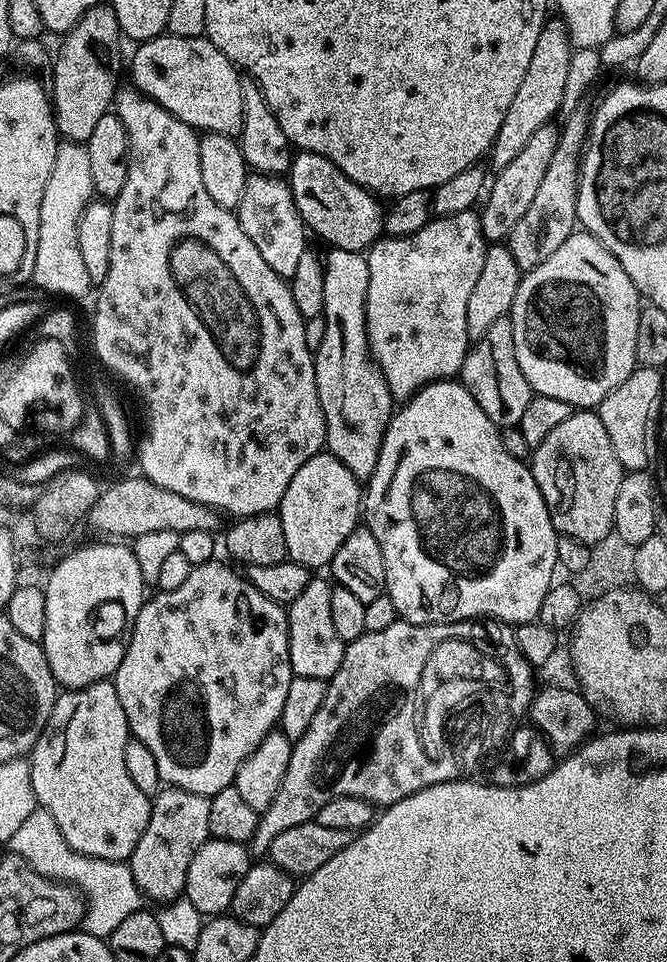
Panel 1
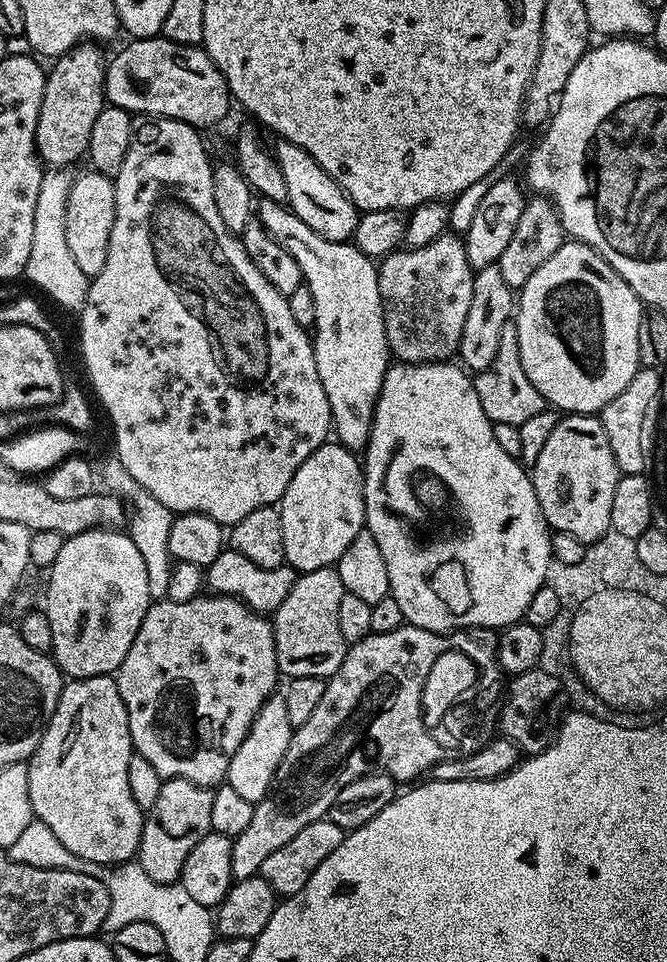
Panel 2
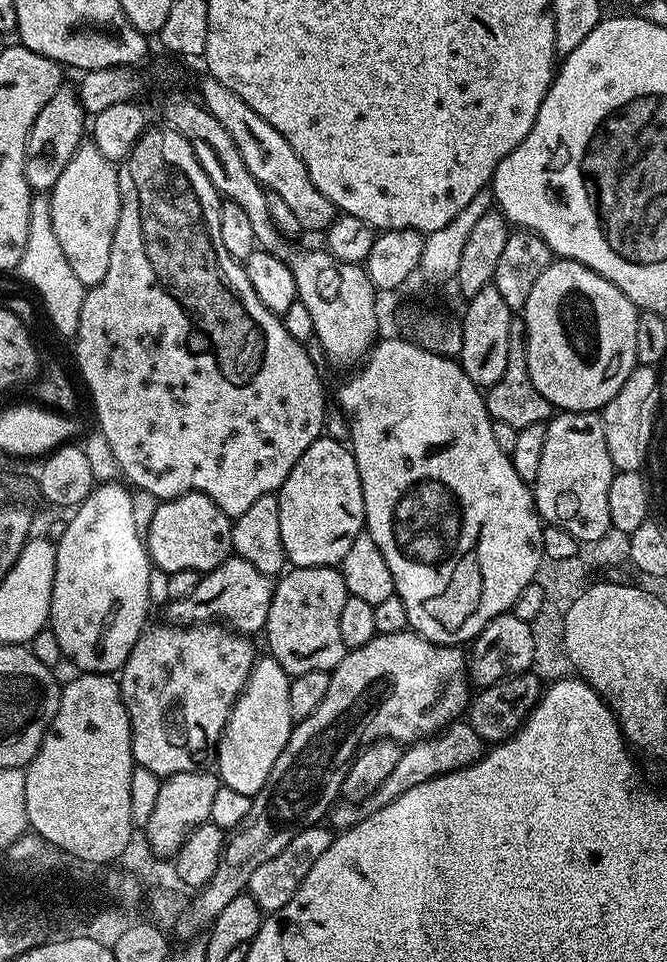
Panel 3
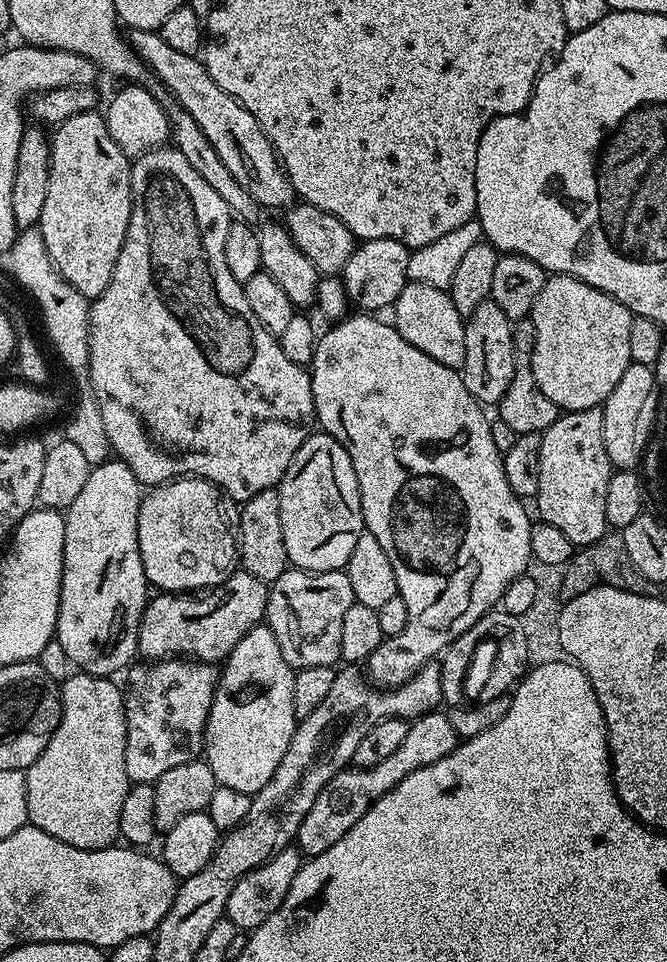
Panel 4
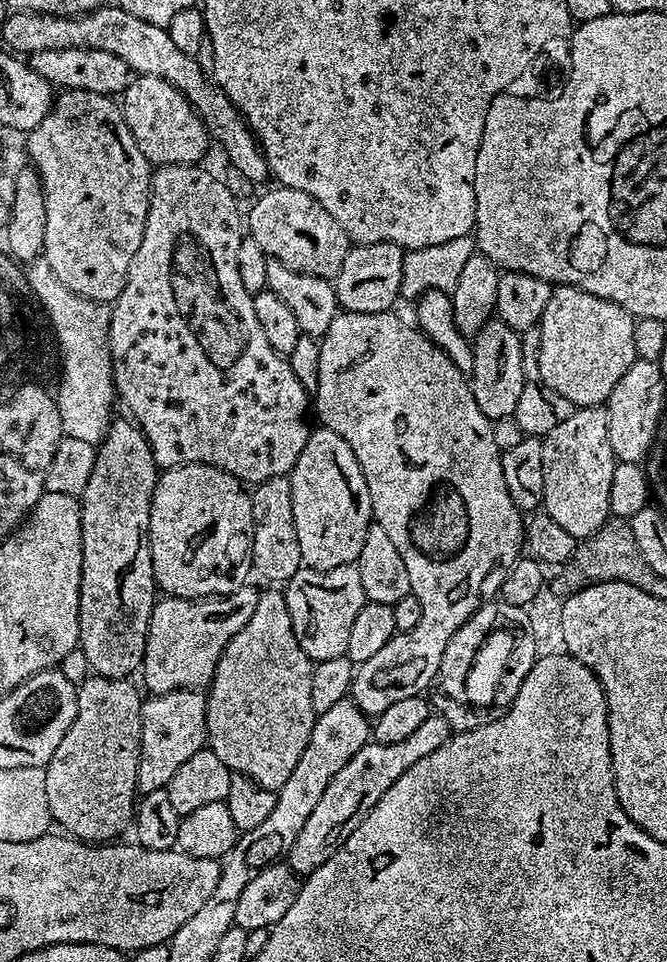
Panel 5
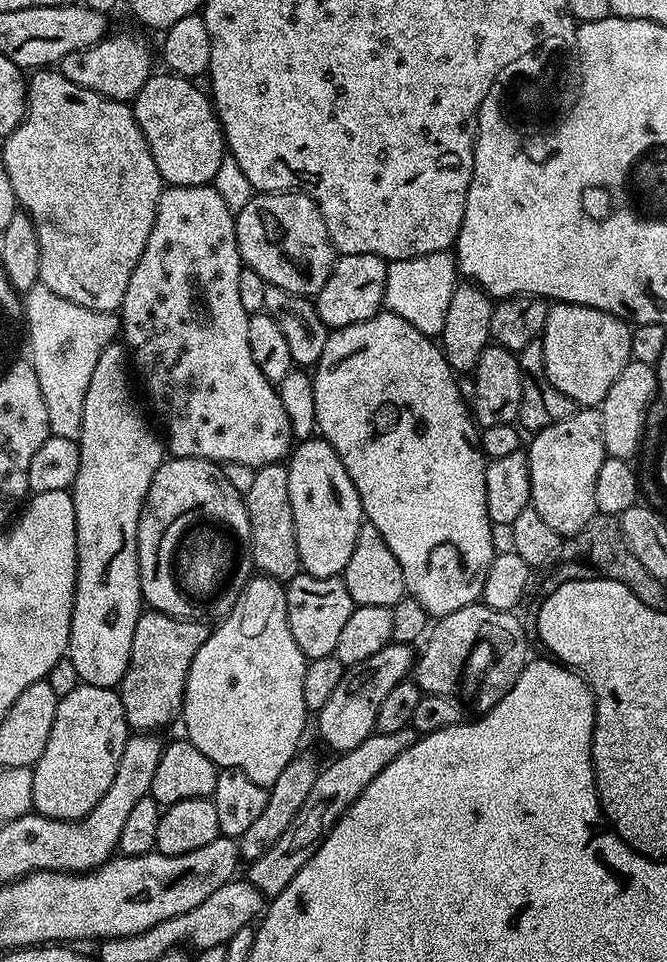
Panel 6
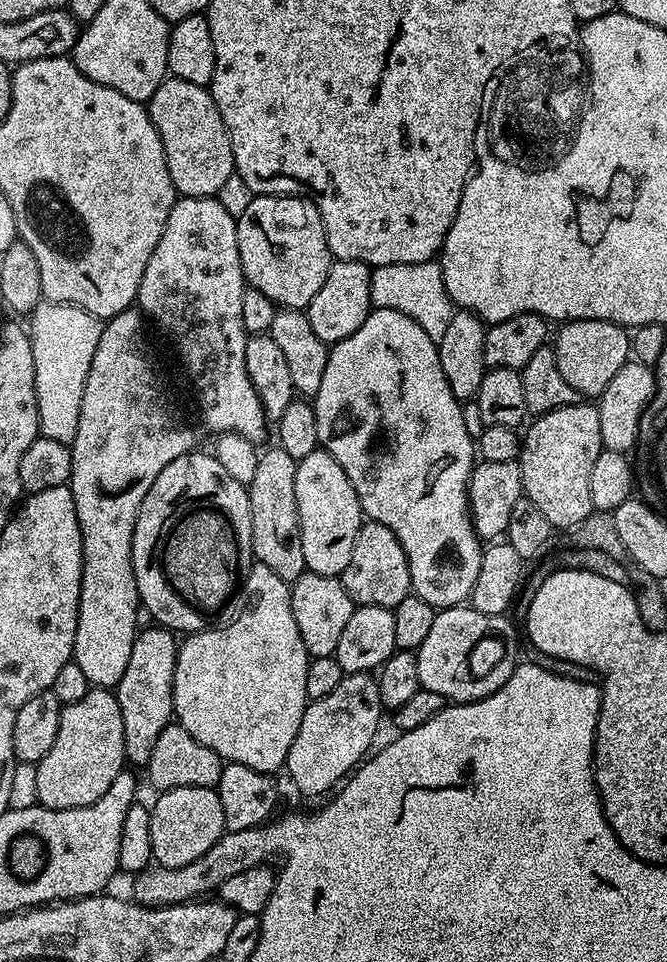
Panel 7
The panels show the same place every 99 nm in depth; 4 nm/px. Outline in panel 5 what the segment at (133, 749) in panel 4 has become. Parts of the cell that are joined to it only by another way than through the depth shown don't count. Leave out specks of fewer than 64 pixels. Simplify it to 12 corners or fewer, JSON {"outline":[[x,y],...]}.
{"outline":[[184,690],[140,708],[136,784],[152,794],[198,750],[202,708]]}

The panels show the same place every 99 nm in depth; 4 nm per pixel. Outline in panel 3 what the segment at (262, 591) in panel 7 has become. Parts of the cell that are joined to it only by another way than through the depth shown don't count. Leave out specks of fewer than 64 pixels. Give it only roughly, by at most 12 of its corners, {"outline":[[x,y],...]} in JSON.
{"outline":[[257,659],[216,745],[223,787],[253,797],[294,727],[288,672]]}

